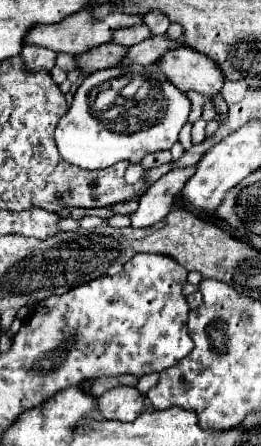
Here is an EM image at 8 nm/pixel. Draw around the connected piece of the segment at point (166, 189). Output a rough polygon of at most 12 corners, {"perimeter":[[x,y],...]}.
{"perimeter":[[194,167],[172,169],[140,197],[132,227],[152,227],[170,213]]}

